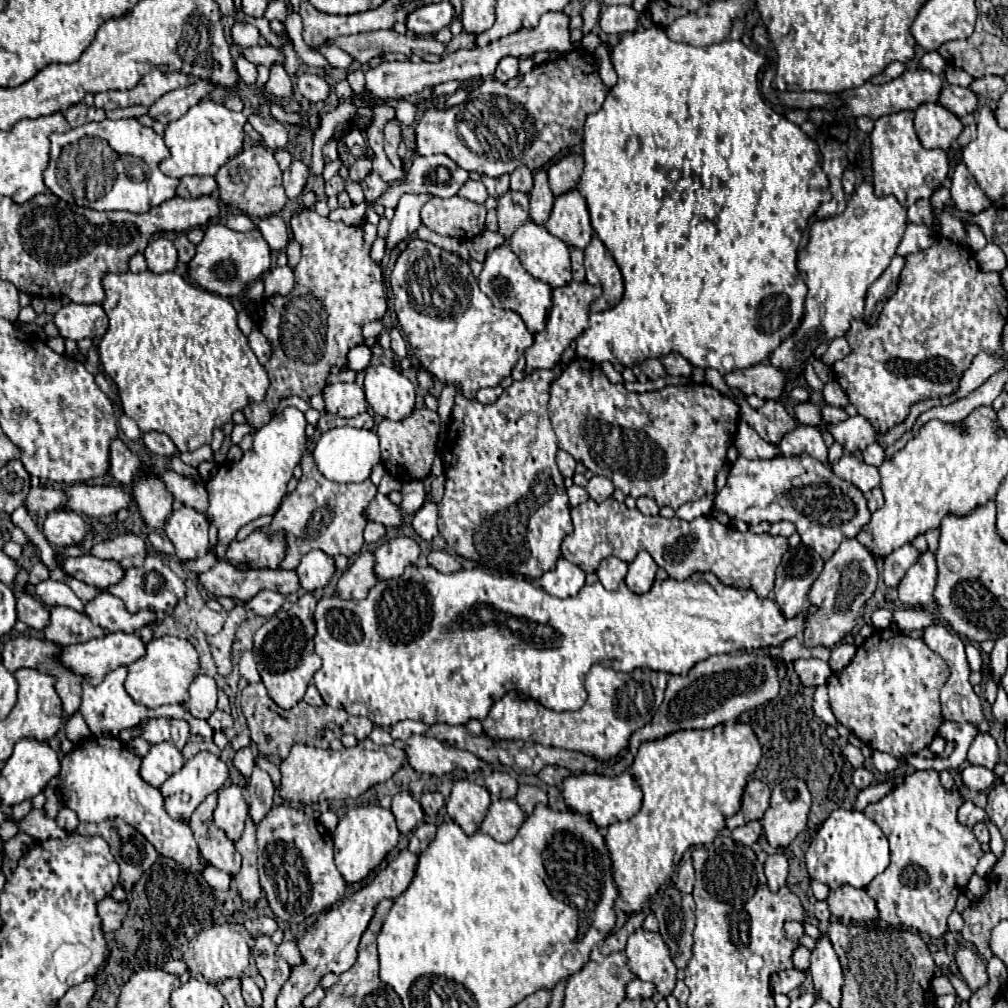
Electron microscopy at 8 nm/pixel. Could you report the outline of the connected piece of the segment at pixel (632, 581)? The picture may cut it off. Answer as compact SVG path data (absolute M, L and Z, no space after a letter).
M640 551L636 559L628 565L628 575L626 575L626 585L634 593L646 593L652 587L652 581L656 577L656 561L648 551Z

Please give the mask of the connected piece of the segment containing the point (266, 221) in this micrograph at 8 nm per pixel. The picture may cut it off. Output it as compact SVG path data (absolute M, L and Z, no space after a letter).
M270 215L270 217L262 217L256 223L258 231L262 233L262 237L266 239L266 243L270 245L270 249L274 251L282 251L288 245L288 227L282 221L282 217L278 215Z

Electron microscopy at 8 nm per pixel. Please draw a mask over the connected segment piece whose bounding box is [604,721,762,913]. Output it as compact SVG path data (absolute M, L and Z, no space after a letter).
M720 723L712 729L688 729L676 731L666 737L646 741L640 745L638 755L634 757L632 775L642 787L644 801L642 809L628 821L620 821L608 827L604 839L614 863L614 881L620 889L616 907L634 913L640 911L648 897L658 891L658 887L670 881L670 875L678 867L682 853L690 845L708 845L714 841L718 831L724 827L726 815L740 811L742 795L748 777L754 773L762 757L760 741L748 723Z

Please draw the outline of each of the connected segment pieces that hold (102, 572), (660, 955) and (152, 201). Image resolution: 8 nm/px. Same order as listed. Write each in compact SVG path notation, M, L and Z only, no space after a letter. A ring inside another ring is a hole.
M92 555L62 557L60 567L72 579L84 581L86 585L92 585L98 591L108 589L108 585L114 585L124 577L124 571L120 569L120 565L116 561L104 561L104 559L98 559Z
M636 929L628 937L626 955L632 973L642 981L650 981L658 987L658 993L652 997L654 1001L672 993L678 967L672 963L672 955L660 933Z
M104 119L100 123L84 123L80 127L72 127L66 133L52 133L50 135L50 161L44 171L44 185L54 193L58 199L66 203L76 203L80 207L90 207L96 211L132 211L132 213L144 213L150 207L160 205L166 199L172 199L176 195L178 179L172 179L164 173L160 173L158 163L168 157L168 149L160 135L156 135L150 127L144 127L138 123L138 119ZM116 161L124 163L124 169L128 177L116 177Z

